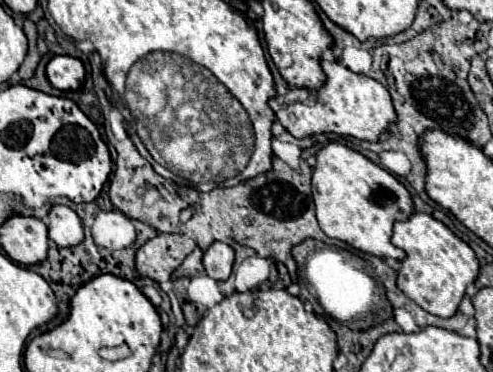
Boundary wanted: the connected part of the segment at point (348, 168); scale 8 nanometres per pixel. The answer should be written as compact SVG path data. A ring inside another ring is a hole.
M328 143L326 147L322 147L316 153L316 165L312 169L312 199L316 205L316 219L320 223L320 229L328 237L340 239L340 241L352 245L354 249L376 255L376 257L392 257L398 261L402 261L406 257L406 253L402 249L392 245L390 237L392 237L394 221L408 219L414 213L414 205L412 205L412 199L410 199L410 193L406 191L406 187L380 165L372 163L370 159L362 157L360 153L352 151L350 147L346 147L342 143Z

